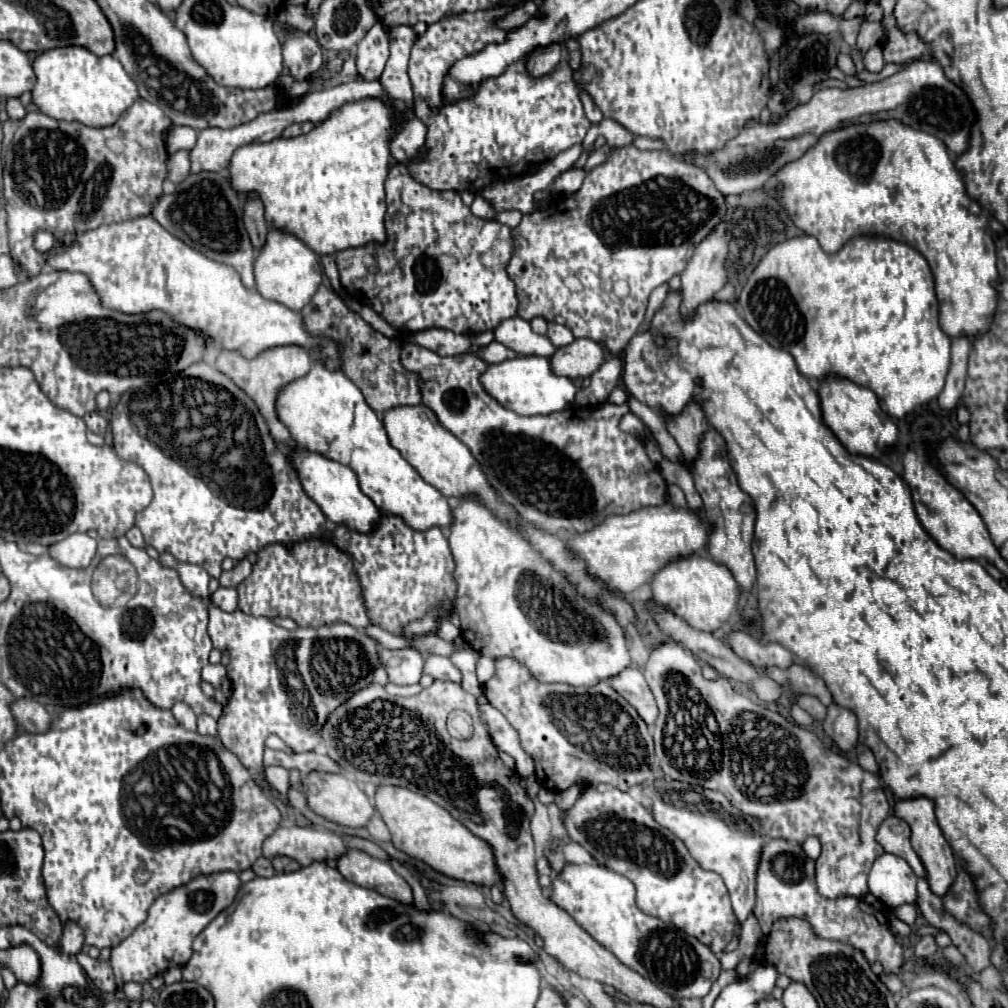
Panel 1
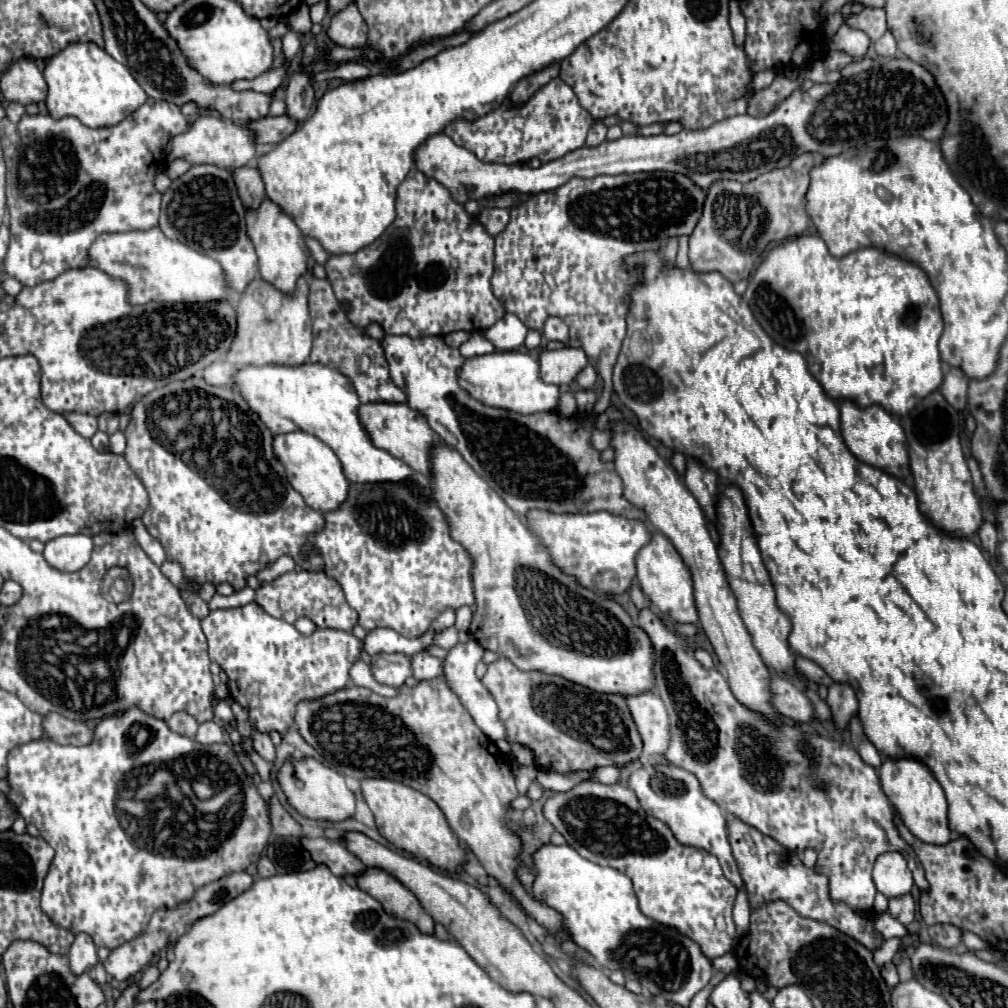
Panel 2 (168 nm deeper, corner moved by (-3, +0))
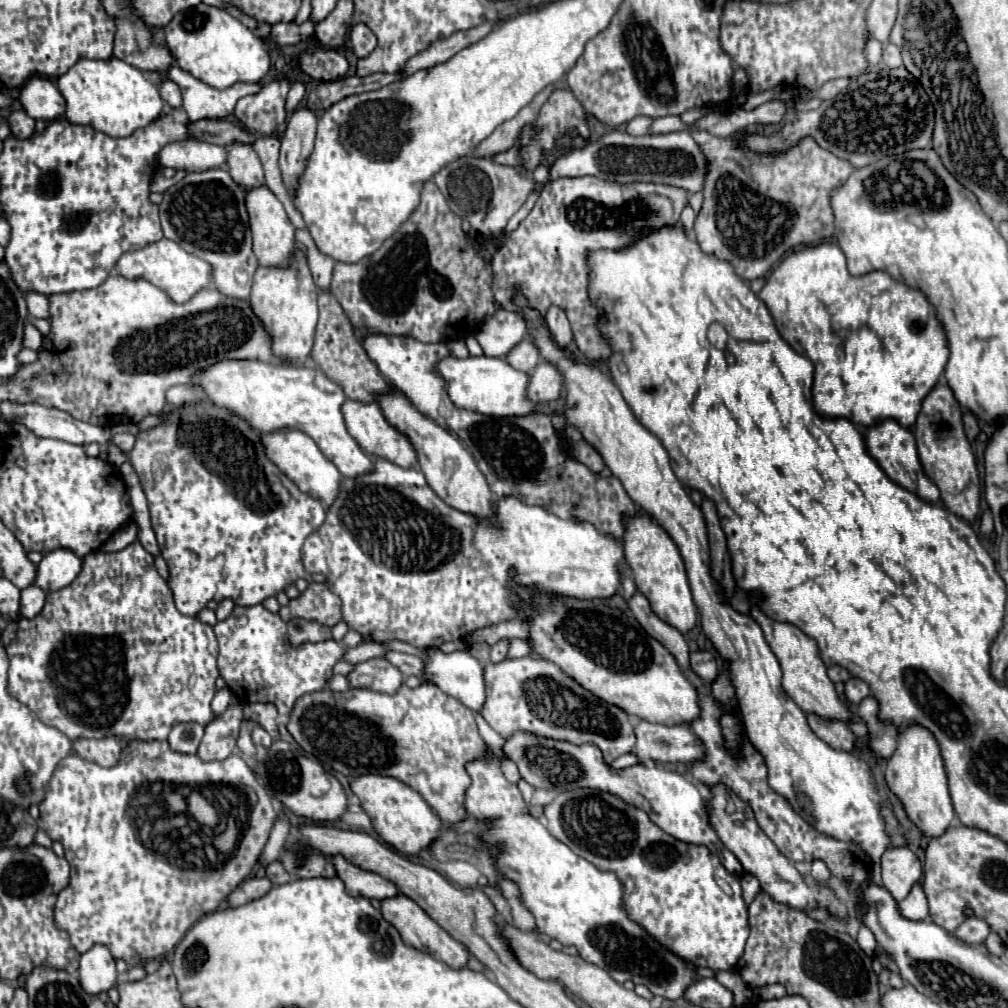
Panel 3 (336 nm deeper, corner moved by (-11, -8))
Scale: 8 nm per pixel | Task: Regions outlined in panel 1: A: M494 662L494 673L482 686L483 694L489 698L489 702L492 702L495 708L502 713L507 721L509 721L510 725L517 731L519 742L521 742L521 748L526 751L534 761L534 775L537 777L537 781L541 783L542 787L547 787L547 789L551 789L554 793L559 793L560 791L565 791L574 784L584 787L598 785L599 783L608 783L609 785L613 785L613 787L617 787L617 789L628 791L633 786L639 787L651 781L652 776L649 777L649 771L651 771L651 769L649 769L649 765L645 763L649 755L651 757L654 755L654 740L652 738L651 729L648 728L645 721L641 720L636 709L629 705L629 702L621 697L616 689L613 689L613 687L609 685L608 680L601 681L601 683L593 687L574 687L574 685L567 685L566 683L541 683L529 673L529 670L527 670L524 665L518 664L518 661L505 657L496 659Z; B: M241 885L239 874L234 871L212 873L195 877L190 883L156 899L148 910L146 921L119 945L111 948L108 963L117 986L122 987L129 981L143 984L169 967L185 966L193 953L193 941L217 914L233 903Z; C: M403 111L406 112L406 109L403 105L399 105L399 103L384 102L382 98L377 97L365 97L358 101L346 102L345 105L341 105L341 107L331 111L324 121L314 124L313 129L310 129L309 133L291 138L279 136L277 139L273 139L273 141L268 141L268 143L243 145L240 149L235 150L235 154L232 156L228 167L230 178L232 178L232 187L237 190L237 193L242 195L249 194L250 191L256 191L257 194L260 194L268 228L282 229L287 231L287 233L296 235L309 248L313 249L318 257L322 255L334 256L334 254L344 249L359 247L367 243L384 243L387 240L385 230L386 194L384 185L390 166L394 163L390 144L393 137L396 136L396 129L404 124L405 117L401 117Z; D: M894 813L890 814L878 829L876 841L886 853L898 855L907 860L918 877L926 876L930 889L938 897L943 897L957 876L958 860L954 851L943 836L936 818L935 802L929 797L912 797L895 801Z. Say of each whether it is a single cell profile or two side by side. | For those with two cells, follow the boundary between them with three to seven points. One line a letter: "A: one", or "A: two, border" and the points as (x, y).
A: one
B: one
C: one
D: two, border (893, 814), (902, 818), (908, 825), (912, 849), (920, 859), (926, 875)

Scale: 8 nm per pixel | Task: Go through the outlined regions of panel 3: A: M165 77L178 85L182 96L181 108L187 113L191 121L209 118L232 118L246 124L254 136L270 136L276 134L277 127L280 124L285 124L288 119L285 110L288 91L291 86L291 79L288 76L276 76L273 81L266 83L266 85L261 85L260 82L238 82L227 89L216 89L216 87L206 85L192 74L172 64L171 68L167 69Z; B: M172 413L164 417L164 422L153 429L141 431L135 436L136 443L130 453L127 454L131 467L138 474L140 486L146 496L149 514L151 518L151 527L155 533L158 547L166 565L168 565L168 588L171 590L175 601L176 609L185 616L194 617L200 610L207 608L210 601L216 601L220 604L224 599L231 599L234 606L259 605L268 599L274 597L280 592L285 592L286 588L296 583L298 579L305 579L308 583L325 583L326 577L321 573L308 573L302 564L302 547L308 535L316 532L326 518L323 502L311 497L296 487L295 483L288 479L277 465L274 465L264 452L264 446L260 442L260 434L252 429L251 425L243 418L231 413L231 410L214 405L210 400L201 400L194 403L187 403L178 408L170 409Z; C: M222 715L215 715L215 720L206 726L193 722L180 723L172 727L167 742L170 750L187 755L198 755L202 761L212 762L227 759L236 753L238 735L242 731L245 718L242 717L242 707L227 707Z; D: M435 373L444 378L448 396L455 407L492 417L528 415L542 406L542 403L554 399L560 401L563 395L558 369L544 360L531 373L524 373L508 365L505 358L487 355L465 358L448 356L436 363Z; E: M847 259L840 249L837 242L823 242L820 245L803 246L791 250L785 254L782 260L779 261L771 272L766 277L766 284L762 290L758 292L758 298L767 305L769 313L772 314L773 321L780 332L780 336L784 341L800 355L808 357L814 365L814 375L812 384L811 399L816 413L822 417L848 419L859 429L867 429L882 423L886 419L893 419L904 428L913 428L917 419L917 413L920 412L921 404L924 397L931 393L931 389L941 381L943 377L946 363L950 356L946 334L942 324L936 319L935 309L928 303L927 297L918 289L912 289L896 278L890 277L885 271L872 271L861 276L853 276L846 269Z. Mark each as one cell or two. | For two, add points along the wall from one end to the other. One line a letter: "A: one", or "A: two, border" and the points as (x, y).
A: two, border (262, 85), (256, 92), (243, 96), (234, 105), (232, 117)
B: one
C: two, border (204, 726), (200, 740), (196, 753)
D: two, border (529, 373), (526, 395), (539, 405)
E: one

